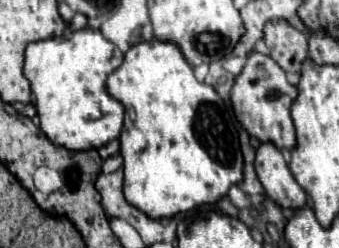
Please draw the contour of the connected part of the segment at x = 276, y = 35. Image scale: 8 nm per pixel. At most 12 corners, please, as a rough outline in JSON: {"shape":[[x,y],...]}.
{"shape":[[286,21],[266,23],[270,57],[300,75],[308,59],[306,33]]}

